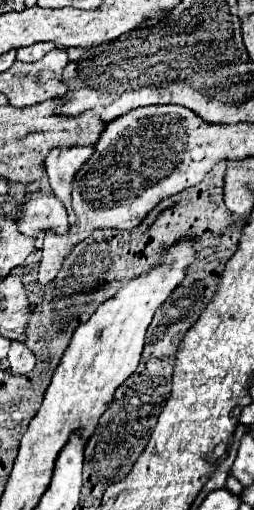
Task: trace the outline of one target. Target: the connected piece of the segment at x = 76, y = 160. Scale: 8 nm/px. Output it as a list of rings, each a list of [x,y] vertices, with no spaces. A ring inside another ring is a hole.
[[[69,147],[69,149],[53,149],[47,155],[47,177],[53,187],[55,197],[67,207],[69,211],[69,223],[75,225],[75,213],[71,209],[71,187],[75,181],[75,173],[79,173],[79,167],[91,157],[93,147]]]

